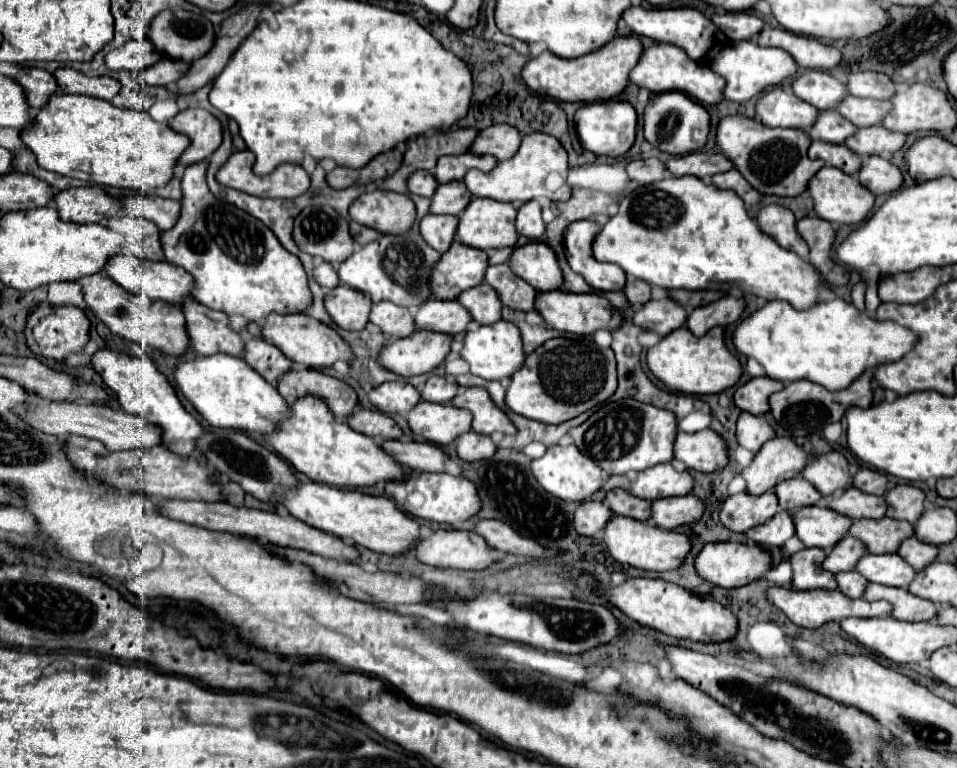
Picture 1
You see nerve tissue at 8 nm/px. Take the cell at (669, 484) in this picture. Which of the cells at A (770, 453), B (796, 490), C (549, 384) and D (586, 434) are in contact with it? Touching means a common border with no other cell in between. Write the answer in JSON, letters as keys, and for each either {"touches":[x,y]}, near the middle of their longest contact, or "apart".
{"A":"apart","B":"apart","C":"apart","D":{"touches":[654,465]}}

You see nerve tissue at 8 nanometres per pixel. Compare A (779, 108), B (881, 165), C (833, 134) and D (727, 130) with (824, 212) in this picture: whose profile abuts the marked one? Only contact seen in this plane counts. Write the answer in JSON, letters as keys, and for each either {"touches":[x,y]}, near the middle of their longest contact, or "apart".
{"A":"apart","B":{"touches":[864,186]},"C":"apart","D":{"touches":[812,176]}}

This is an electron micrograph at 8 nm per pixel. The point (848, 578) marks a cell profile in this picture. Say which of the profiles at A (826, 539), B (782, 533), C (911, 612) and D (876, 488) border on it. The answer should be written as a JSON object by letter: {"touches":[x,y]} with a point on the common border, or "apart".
{"A":"apart","B":"apart","C":{"touches":[863,590]},"D":"apart"}

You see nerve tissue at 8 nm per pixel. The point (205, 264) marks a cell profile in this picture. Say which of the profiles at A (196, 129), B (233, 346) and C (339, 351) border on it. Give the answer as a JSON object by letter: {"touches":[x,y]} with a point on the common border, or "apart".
{"A":{"touches":[196,162]},"B":{"touches":[209,306]},"C":{"touches":[280,314]}}

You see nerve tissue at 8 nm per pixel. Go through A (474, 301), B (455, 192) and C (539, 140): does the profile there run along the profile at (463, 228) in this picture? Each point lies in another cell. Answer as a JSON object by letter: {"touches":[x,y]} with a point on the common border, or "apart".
{"A":"apart","B":{"touches":[465,206]},"C":{"touches":[496,200]}}

